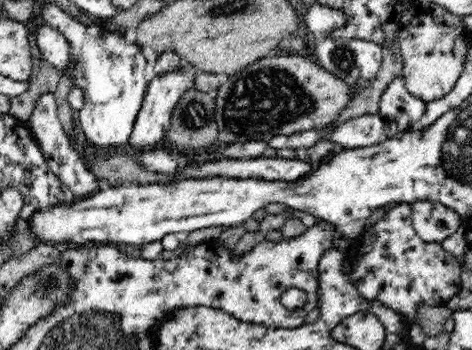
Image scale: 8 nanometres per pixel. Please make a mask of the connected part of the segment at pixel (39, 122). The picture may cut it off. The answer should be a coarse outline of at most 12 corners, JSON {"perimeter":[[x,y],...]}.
{"perimeter":[[39,95],[28,122],[51,171],[78,199],[106,184],[71,146],[56,96]]}

